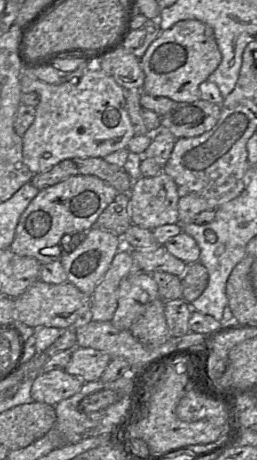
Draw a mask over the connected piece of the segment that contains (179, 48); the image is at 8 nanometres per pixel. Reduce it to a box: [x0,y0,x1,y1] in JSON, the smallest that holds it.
[140,19,222,102]

